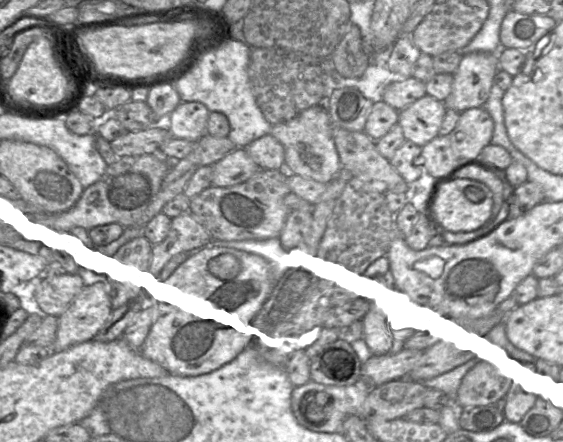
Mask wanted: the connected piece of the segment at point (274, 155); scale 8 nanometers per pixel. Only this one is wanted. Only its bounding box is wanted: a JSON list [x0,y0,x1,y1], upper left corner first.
[244,134,284,169]

